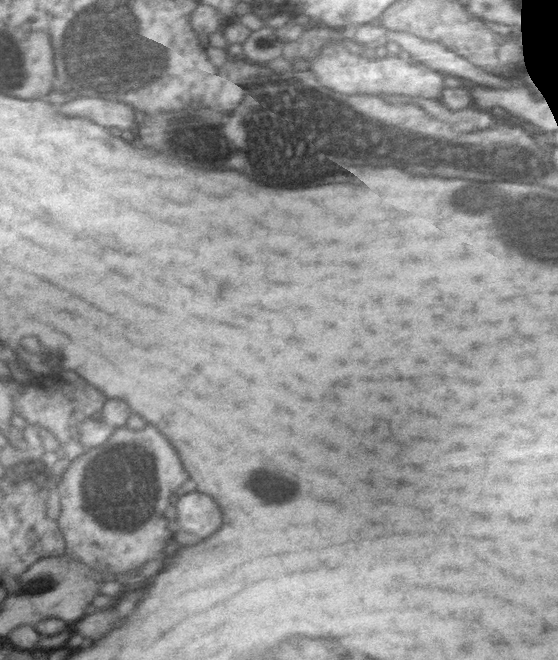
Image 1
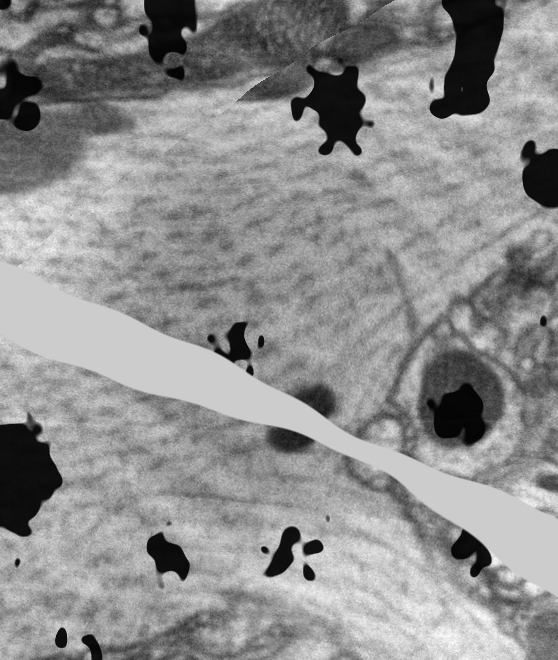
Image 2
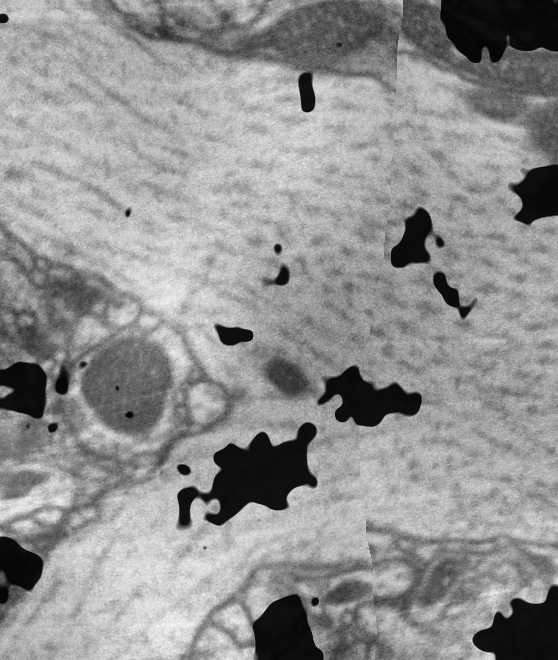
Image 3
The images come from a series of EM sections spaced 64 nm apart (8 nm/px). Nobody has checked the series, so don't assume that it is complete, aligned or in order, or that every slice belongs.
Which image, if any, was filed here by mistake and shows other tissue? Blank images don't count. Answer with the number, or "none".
none

